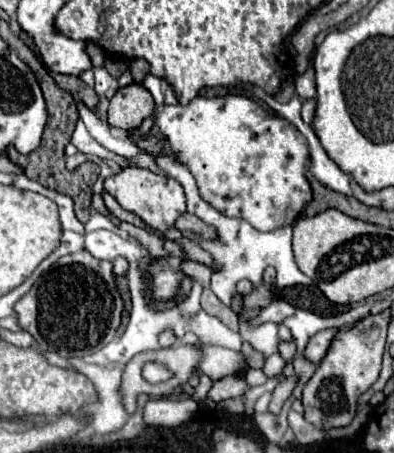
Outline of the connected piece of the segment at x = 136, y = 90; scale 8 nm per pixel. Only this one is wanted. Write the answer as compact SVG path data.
M133 82L131 86L119 88L115 96L109 100L107 122L109 126L129 132L135 130L145 118L149 118L153 110L155 110L155 102L149 90Z

